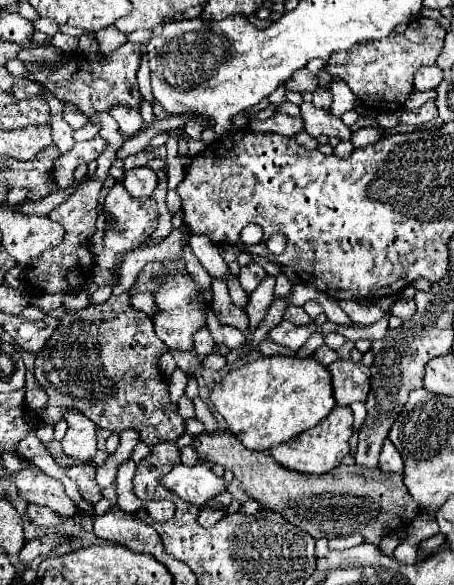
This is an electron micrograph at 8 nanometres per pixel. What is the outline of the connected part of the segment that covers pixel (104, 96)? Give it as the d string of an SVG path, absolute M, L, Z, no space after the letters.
M127 42L97 62L87 60L81 52L73 52L55 64L25 62L25 70L29 80L45 86L63 104L77 106L79 112L89 118L97 112L111 112L115 106L129 106L137 110L141 108L141 92L137 86L137 70L141 64L141 56L141 44Z

